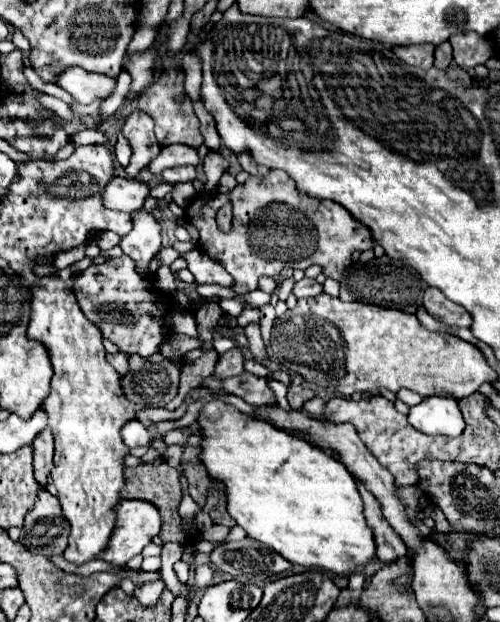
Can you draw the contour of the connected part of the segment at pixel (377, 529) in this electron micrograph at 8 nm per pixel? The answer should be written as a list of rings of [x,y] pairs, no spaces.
[[[356,481],[356,485],[358,485],[362,501],[364,501],[364,517],[368,521],[368,527],[376,535],[378,559],[384,563],[390,563],[390,561],[396,561],[398,557],[408,555],[404,541],[400,541],[398,533],[388,525],[388,521],[384,521],[384,515],[380,513],[380,501],[376,501],[372,497],[372,493],[368,493],[368,489],[364,489],[364,485],[360,485],[360,481]]]

